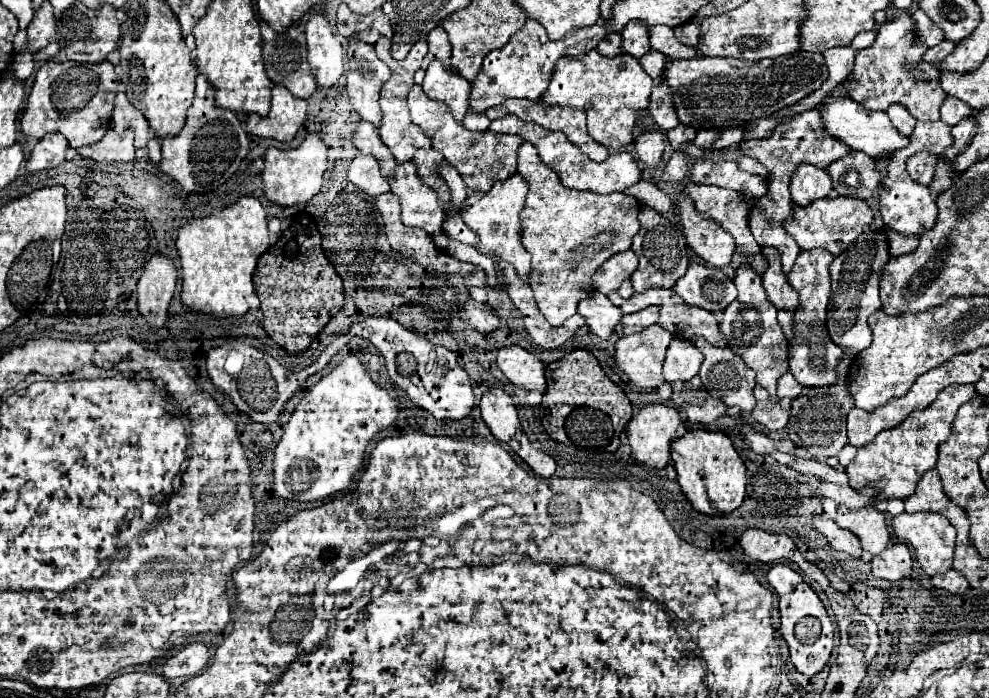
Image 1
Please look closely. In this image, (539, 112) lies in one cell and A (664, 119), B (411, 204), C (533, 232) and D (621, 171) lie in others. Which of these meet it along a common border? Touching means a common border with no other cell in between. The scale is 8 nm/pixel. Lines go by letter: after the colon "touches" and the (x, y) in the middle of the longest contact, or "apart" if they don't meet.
A: apart
B: apart
C: apart
D: touches (553, 131)

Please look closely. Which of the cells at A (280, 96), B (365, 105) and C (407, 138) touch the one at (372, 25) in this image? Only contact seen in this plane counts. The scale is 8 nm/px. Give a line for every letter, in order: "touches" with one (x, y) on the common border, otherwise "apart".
A: apart
B: touches (365, 41)
C: touches (381, 37)

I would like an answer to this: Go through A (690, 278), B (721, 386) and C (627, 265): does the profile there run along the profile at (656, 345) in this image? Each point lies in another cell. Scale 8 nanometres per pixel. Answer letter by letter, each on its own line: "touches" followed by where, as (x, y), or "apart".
A: apart
B: apart
C: apart

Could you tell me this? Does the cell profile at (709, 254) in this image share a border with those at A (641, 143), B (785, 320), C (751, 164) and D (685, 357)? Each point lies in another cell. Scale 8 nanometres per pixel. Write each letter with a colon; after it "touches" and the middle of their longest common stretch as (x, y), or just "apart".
A: apart
B: apart
C: apart
D: apart

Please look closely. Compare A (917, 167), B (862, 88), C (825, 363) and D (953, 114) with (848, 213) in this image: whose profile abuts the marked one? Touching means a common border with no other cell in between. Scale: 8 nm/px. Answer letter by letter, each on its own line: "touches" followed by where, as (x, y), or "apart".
A: apart
B: apart
C: touches (821, 248)
D: apart

